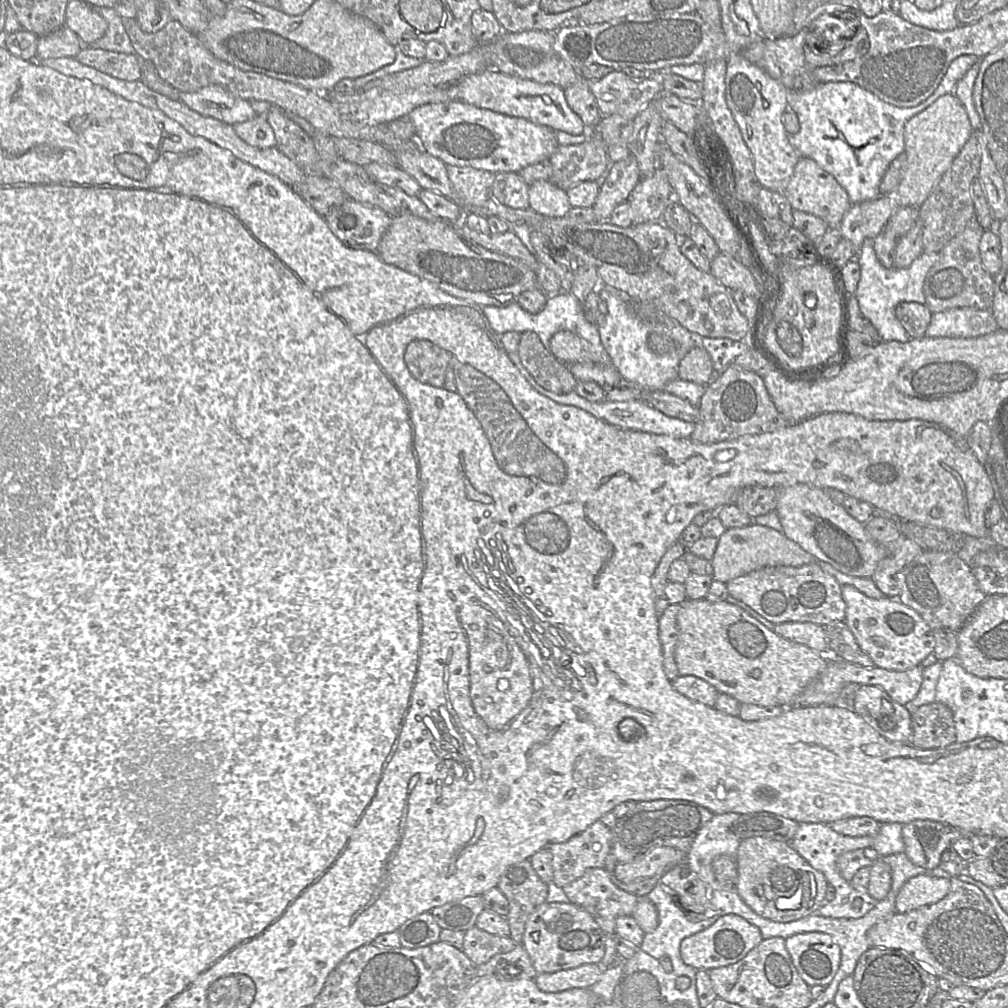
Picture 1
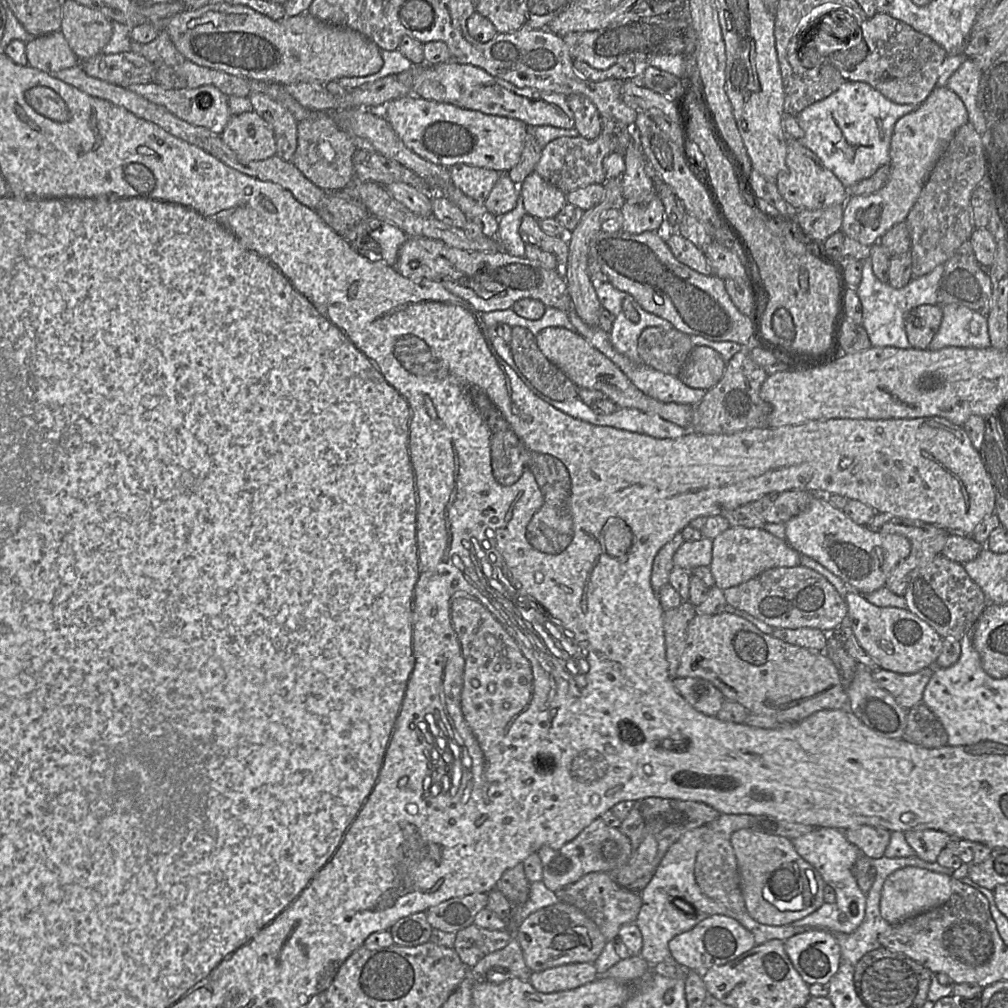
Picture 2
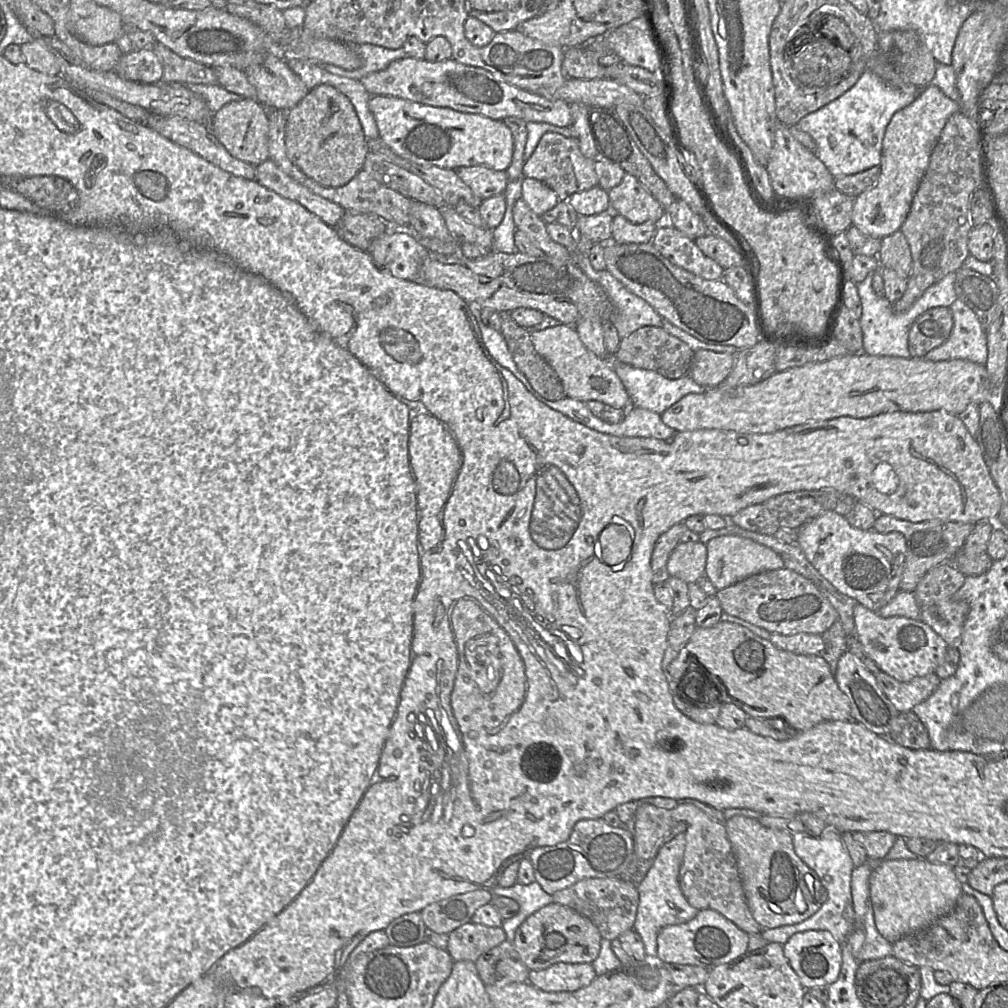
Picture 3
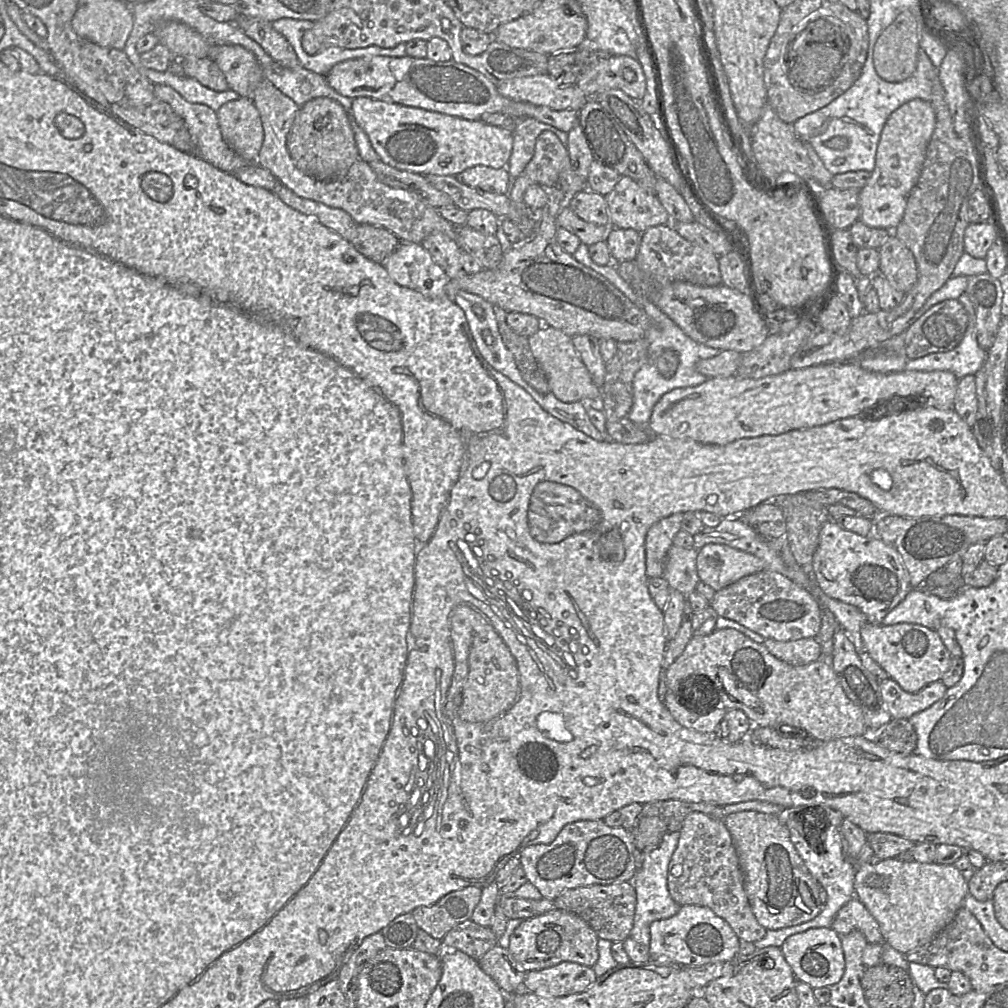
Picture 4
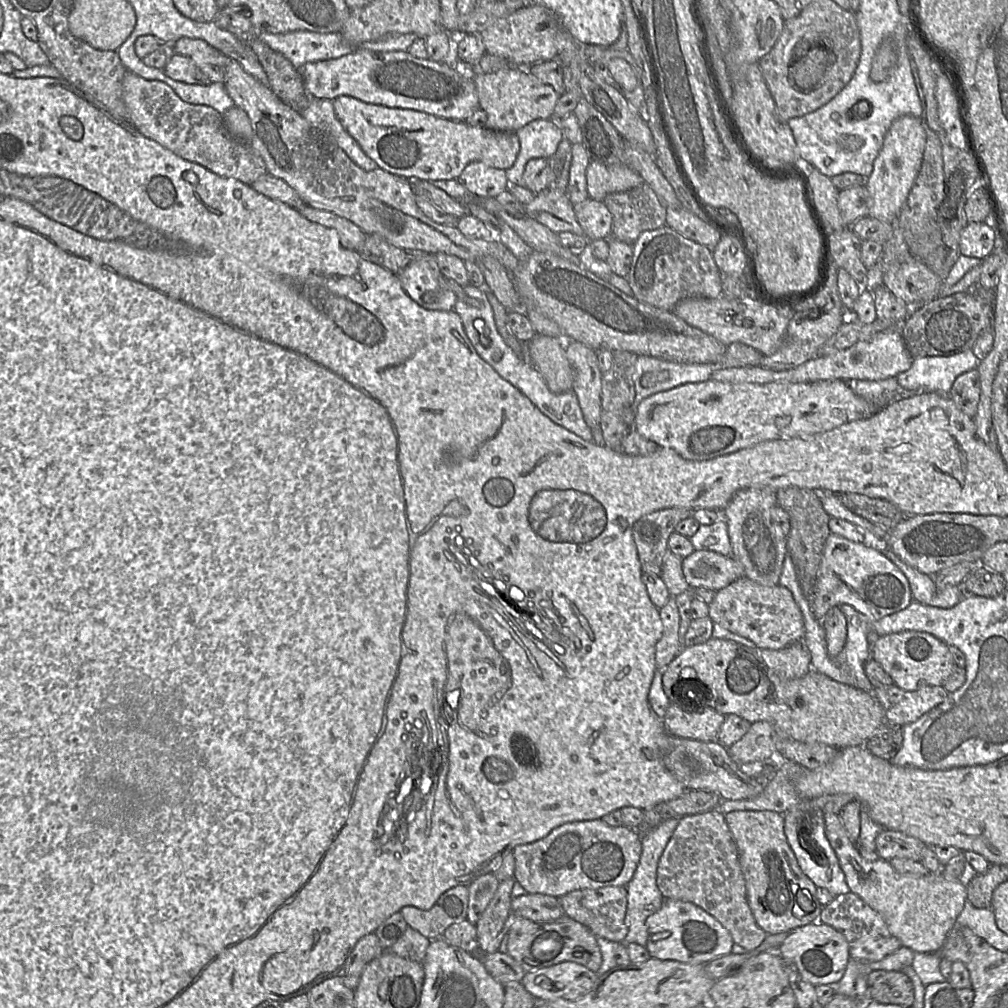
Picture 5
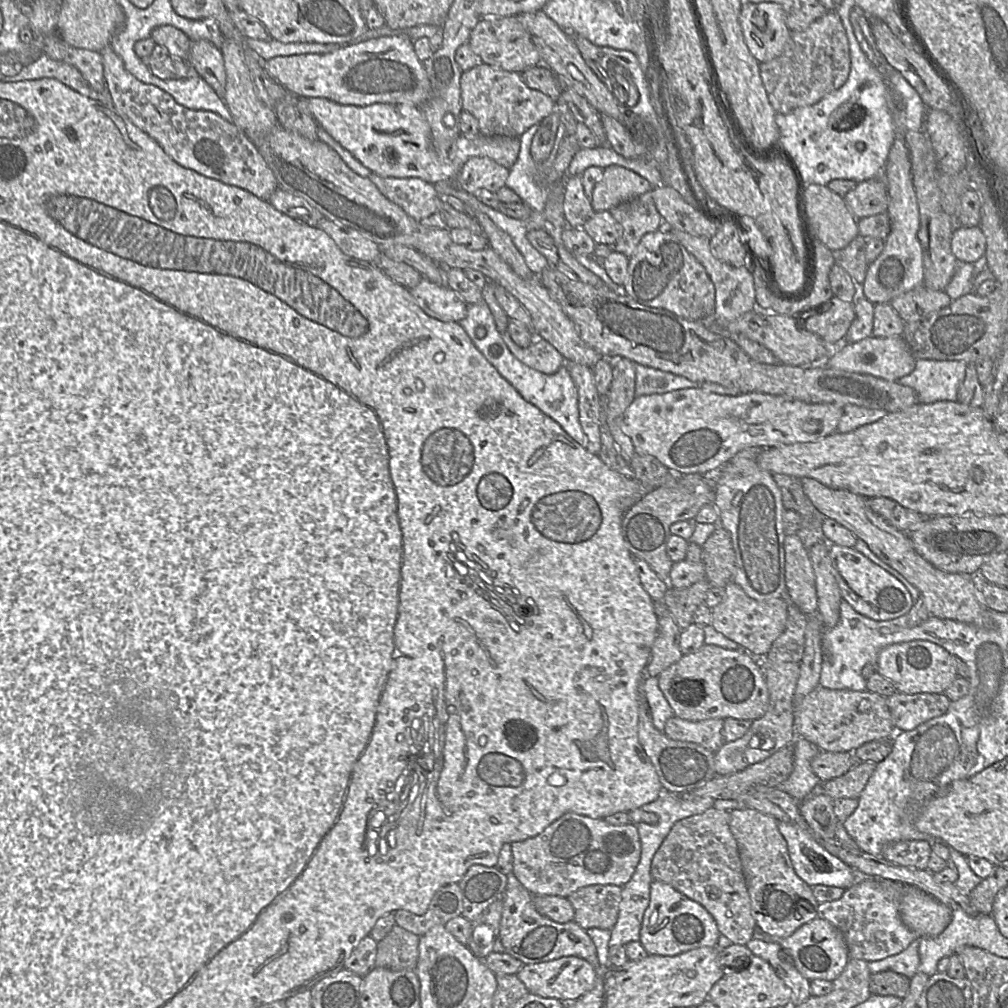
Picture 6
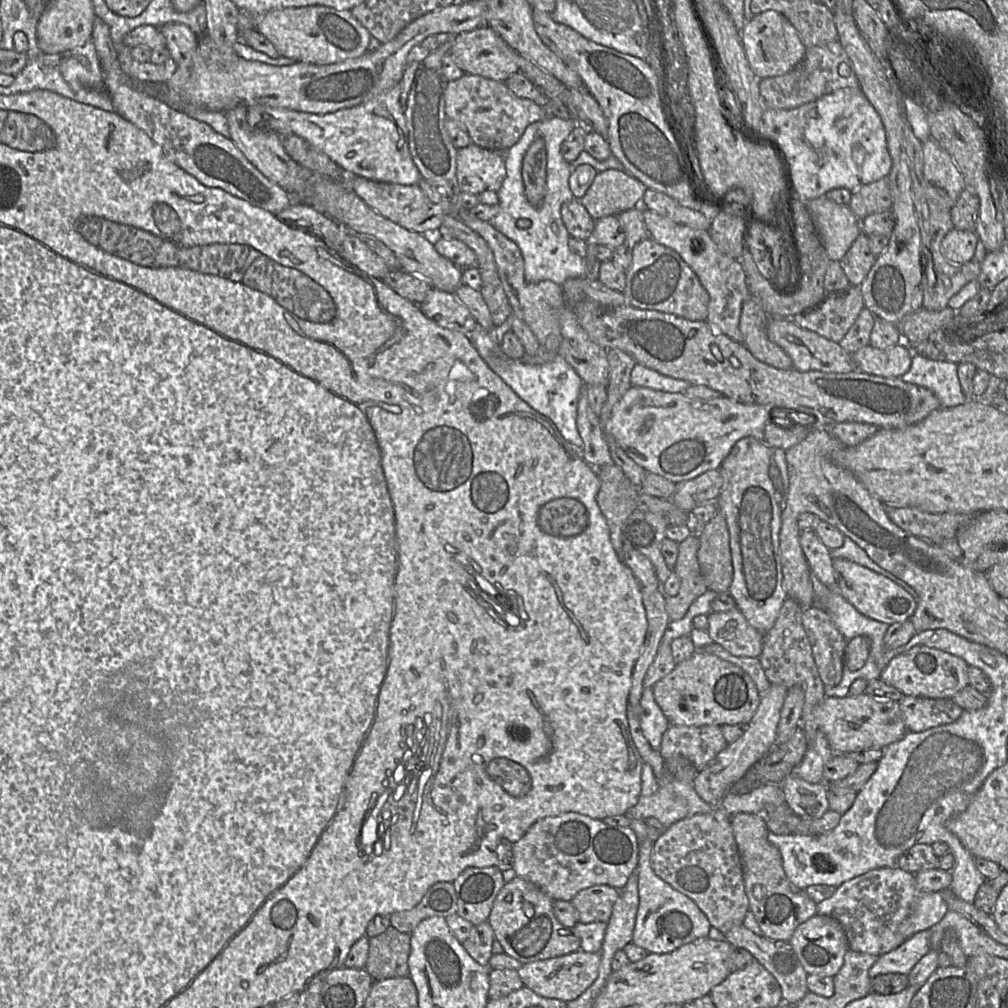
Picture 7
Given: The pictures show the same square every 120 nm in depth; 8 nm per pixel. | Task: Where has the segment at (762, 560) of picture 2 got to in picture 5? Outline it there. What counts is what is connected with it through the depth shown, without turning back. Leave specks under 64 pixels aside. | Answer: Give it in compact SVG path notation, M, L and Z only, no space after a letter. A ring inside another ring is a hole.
M694 550L683 558L682 572L690 588L705 587L713 591L718 591L744 576L744 568L738 560L710 550Z

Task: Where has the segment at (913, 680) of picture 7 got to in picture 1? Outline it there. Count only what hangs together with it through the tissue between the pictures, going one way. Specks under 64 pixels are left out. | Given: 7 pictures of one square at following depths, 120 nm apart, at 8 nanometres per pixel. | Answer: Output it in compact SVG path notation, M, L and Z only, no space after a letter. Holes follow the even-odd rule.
M850 585L842 586L842 598L846 604L845 623L875 667L906 671L920 665L934 652L936 641L931 627L915 610L898 599L869 598Z

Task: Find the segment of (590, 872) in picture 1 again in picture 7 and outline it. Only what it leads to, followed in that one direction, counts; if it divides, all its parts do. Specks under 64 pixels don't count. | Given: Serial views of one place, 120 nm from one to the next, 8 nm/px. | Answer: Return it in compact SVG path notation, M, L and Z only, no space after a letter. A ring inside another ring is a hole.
M604 884L581 890L571 900L577 910L577 922L607 924L618 897L619 890Z

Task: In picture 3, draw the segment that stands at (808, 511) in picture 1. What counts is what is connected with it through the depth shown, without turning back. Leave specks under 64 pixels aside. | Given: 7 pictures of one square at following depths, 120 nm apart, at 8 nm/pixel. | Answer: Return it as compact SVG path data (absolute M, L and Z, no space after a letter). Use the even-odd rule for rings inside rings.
M831 510L799 527L795 531L795 541L807 560L830 584L873 612L878 612L900 591L906 540L899 532L882 534L875 530L860 530Z

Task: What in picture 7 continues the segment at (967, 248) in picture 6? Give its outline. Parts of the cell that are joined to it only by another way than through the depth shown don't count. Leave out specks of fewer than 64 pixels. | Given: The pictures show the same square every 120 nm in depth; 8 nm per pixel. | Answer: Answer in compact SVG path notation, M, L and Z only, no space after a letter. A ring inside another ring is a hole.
M953 228L941 242L941 253L953 266L960 266L972 259L979 237L975 230Z

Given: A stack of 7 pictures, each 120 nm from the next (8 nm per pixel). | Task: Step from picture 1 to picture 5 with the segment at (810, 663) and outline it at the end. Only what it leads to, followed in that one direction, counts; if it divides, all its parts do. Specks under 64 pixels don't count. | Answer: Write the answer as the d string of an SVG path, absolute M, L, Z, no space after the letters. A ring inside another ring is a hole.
M713 637L704 643L683 647L663 671L662 685L664 692L672 703L679 705L685 711L697 712L705 711L706 709L711 708L724 716L732 714L737 715L749 723L767 721L775 728L779 738L790 738L805 743L823 743L836 749L864 745L867 740L870 739L886 722L884 710L872 692L866 692L861 689L856 689L854 687L841 684L824 674L816 672L815 670L810 670L809 673L800 678L790 680L783 679L765 664L761 657L760 651L761 649L757 647L754 649L749 649L734 641L717 639Z

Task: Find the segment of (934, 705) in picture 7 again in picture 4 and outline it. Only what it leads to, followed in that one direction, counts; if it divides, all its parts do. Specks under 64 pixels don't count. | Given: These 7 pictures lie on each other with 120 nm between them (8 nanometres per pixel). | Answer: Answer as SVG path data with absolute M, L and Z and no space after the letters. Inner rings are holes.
M891 678L879 682L880 692L893 719L908 719L940 700L947 687L941 680L933 682L916 693L905 692Z

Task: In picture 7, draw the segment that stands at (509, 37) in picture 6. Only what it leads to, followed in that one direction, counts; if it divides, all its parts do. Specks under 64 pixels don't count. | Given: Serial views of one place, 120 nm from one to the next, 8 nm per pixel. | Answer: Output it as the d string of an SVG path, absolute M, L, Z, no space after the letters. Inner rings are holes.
M488 25L465 31L451 38L449 53L453 61L467 74L480 75L504 82L519 71L519 54Z

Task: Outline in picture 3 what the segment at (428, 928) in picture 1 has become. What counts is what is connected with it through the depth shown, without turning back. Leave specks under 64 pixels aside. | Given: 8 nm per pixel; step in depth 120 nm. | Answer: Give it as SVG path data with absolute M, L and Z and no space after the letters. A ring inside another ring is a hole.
M412 912L394 919L384 930L389 944L411 947L423 943L426 926L420 912Z

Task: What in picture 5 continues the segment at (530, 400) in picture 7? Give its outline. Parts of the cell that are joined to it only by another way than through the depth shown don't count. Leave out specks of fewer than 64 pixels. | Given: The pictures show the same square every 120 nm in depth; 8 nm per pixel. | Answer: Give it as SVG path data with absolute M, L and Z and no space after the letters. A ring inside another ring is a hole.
M471 284L462 288L464 291L464 298L463 300L457 298L453 310L461 318L464 332L468 336L477 354L503 379L507 380L527 396L531 402L554 423L566 428L586 441L593 441L592 430L584 420L575 392L573 390L568 390L563 393L553 393L548 388L541 373L533 366L533 364L518 356L498 333L493 310L486 296L486 289L478 288ZM468 298L478 299L481 303L480 307L475 308L471 306L467 302Z

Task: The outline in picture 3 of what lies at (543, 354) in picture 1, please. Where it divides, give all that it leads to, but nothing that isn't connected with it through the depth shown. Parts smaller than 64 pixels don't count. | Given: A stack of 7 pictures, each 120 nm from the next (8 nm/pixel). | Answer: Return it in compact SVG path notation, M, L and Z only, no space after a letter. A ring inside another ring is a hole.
M510 312L498 313L501 314L502 320L500 332L508 350L533 389L550 401L566 398L560 378L549 363L536 352L531 342L531 334L512 319Z

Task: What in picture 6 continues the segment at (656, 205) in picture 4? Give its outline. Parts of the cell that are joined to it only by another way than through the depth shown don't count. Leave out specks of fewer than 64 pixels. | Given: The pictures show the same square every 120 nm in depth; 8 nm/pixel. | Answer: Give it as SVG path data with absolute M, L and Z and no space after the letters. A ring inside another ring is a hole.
M648 191L625 201L610 210L614 220L621 227L621 236L612 251L620 252L630 258L641 238L659 229L670 230L659 214L652 196Z

